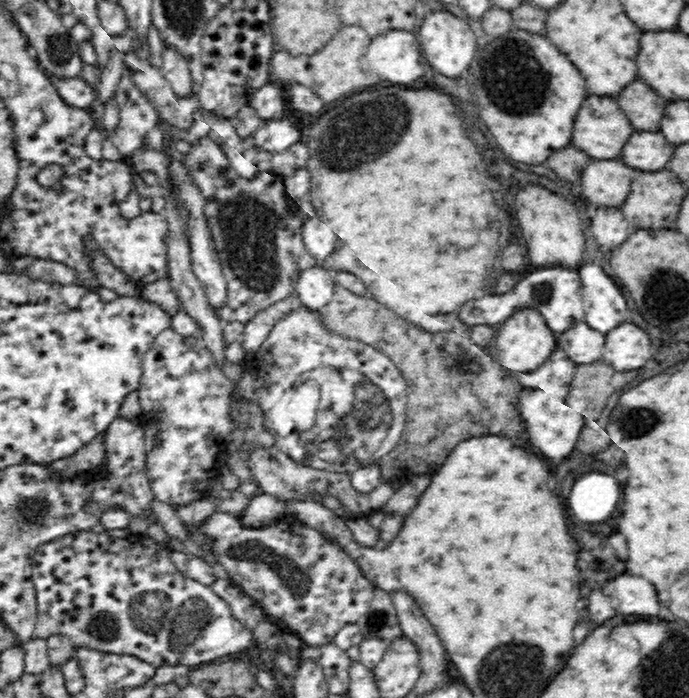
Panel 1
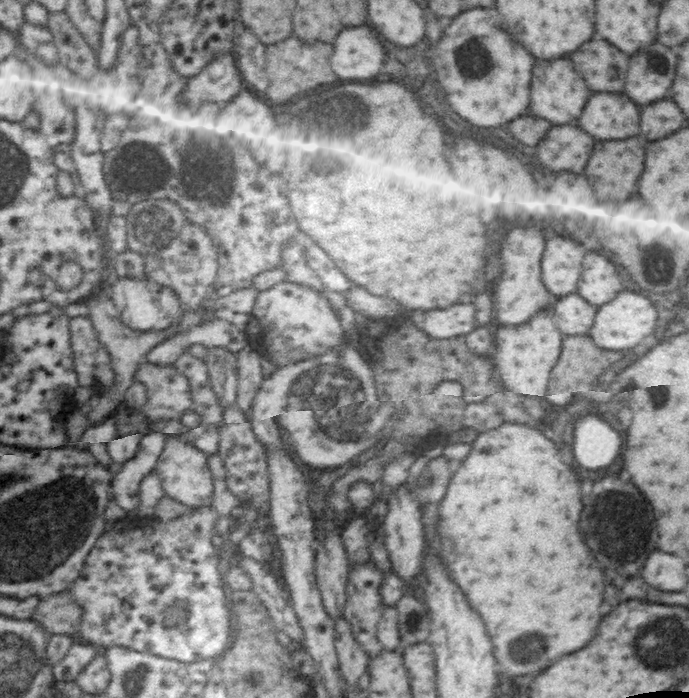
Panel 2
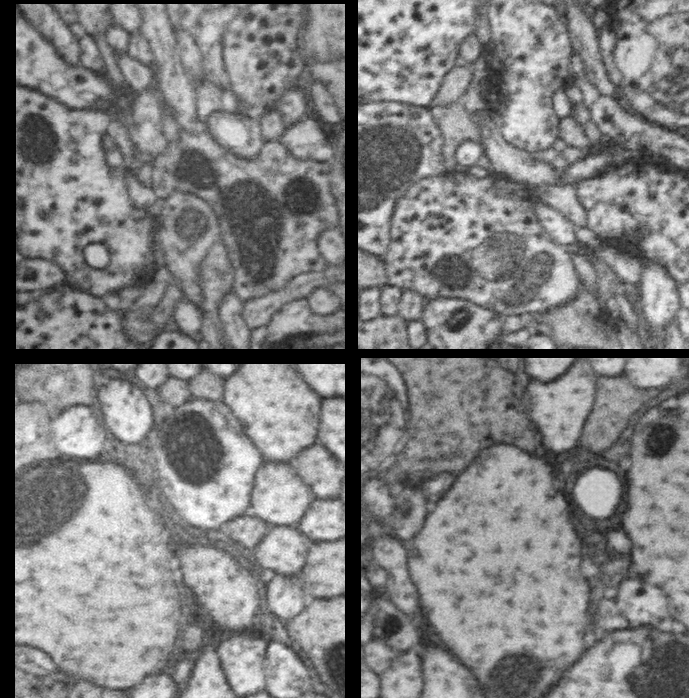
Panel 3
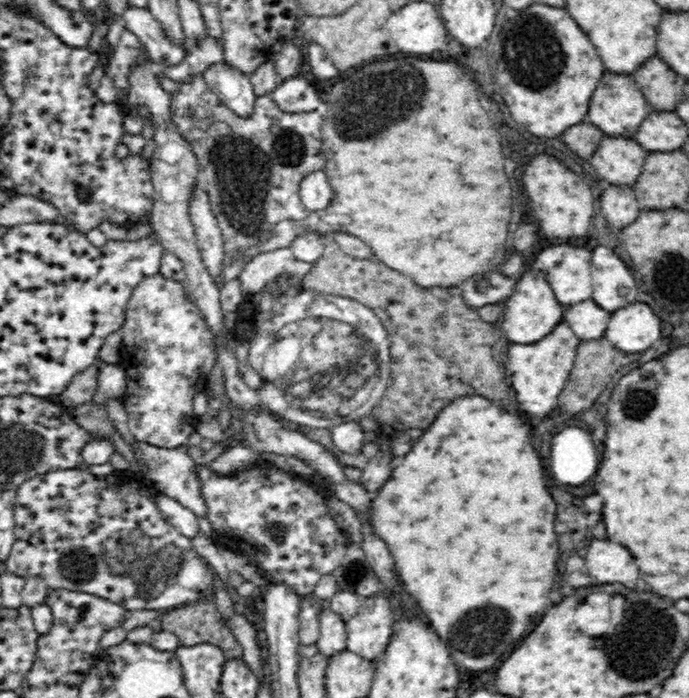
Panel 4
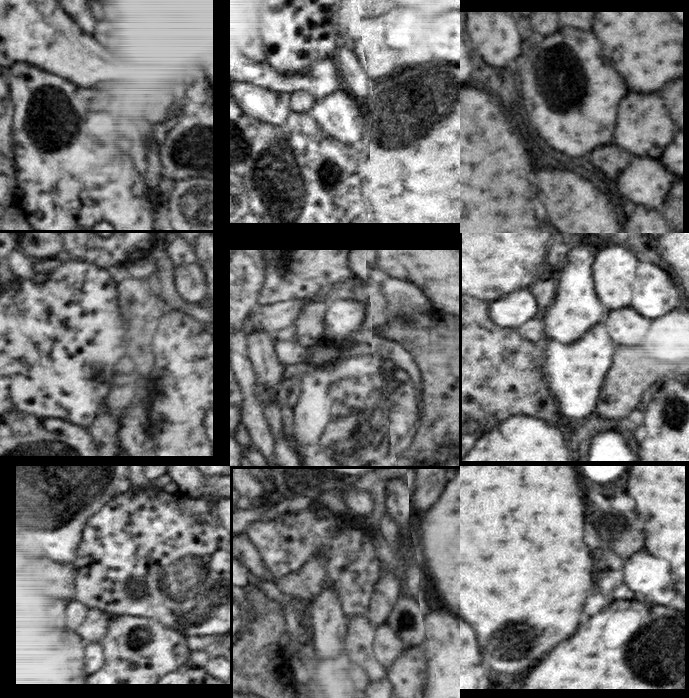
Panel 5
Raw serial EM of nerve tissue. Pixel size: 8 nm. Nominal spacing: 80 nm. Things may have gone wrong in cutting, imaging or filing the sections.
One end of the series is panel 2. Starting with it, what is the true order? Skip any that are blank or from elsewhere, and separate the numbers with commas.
2, 5, 3, 4, 1

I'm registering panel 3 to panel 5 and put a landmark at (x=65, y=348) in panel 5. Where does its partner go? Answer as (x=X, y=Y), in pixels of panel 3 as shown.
(x=404, y=29)

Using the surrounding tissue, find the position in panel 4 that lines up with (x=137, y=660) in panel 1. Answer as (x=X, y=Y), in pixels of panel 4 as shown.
(x=110, y=599)

